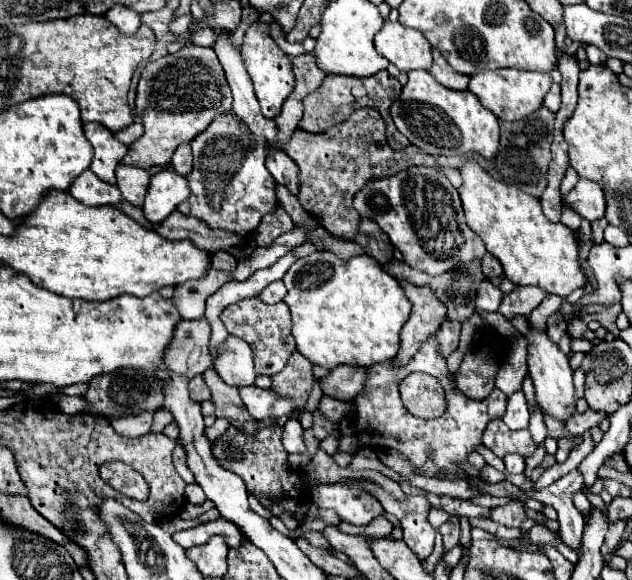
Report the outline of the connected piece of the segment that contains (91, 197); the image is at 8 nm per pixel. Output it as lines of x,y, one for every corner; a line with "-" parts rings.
86,169
82,175
76,177
76,181
70,187
70,195
78,199
84,205
114,205
122,201
122,195
116,185
108,185
102,179
98,179
90,169

